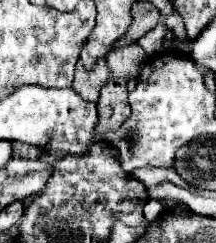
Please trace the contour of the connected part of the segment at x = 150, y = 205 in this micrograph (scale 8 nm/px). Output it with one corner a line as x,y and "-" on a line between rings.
150,199
144,205
143,215
147,222
153,222
163,212
163,207
158,203
158,200

